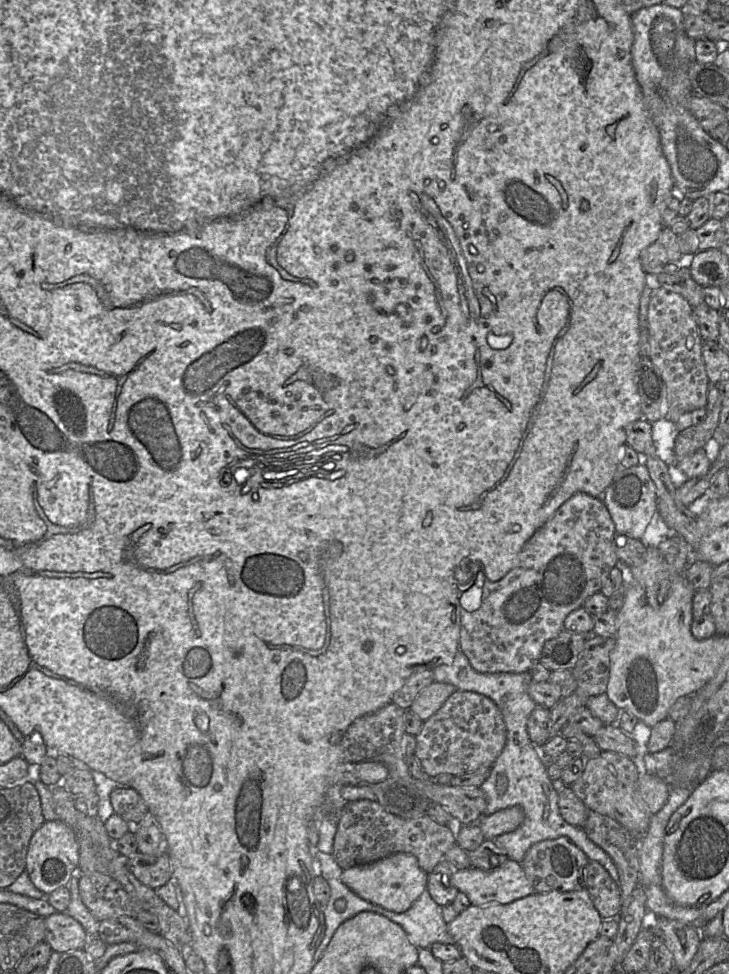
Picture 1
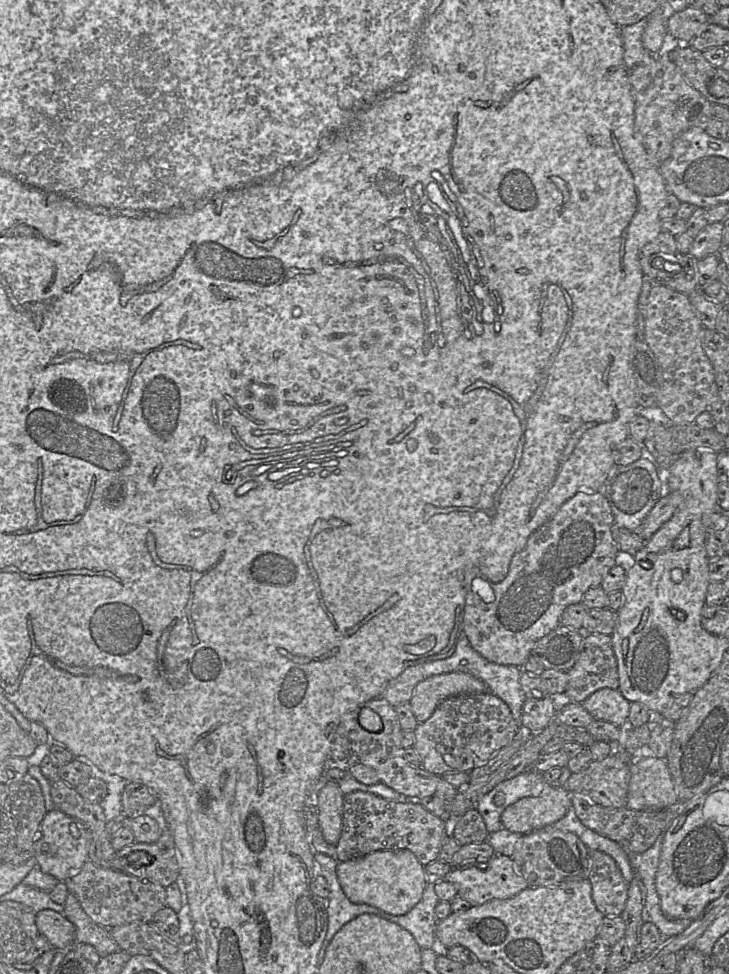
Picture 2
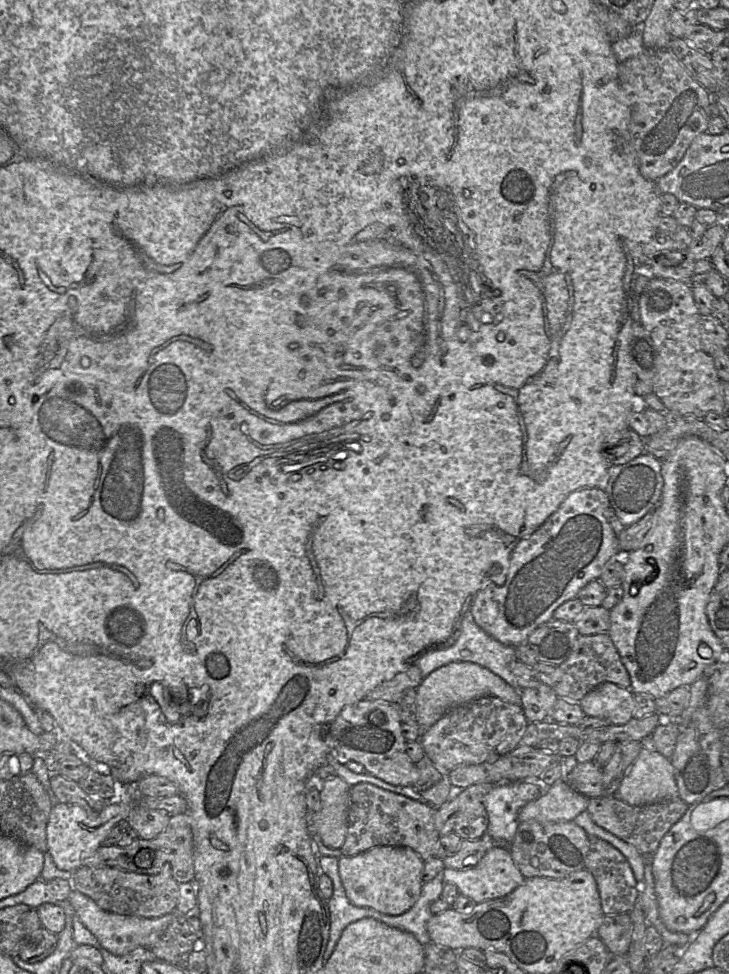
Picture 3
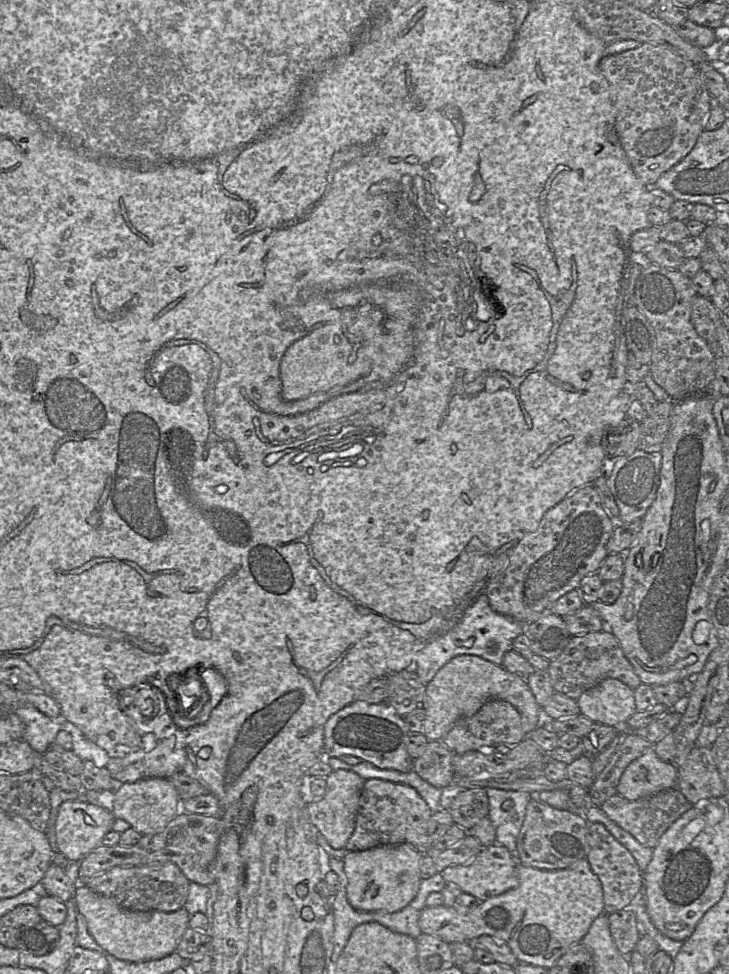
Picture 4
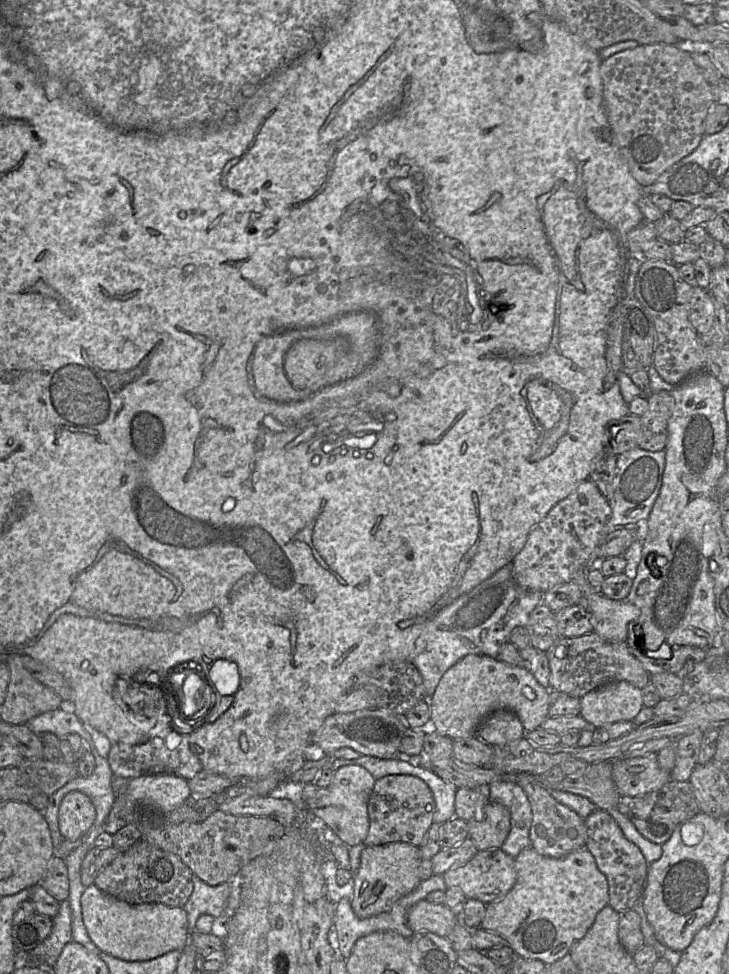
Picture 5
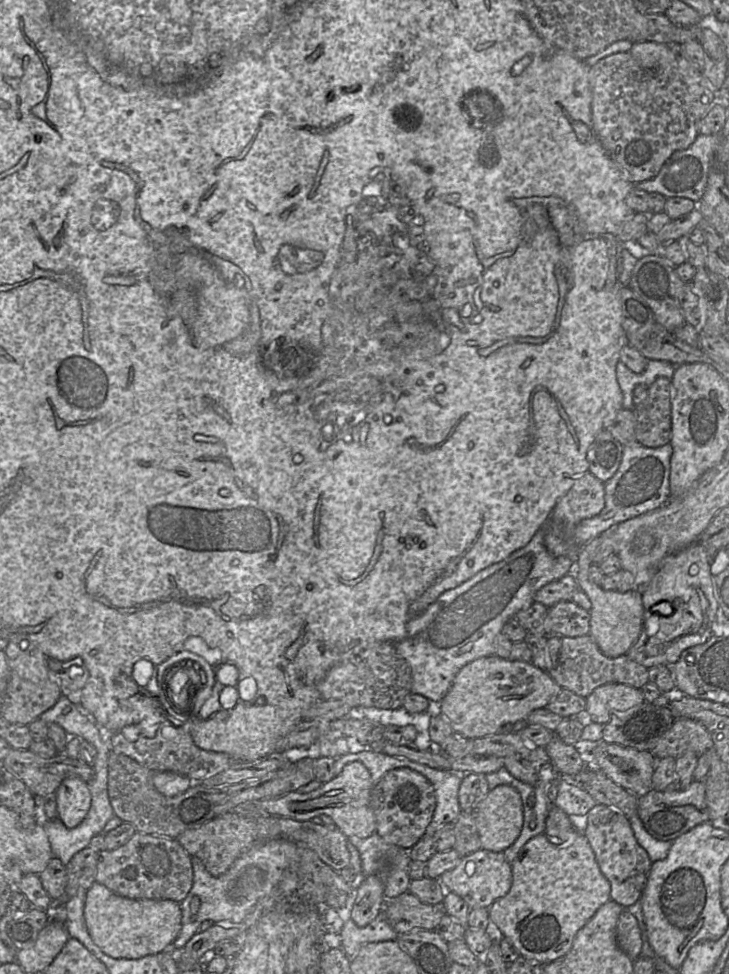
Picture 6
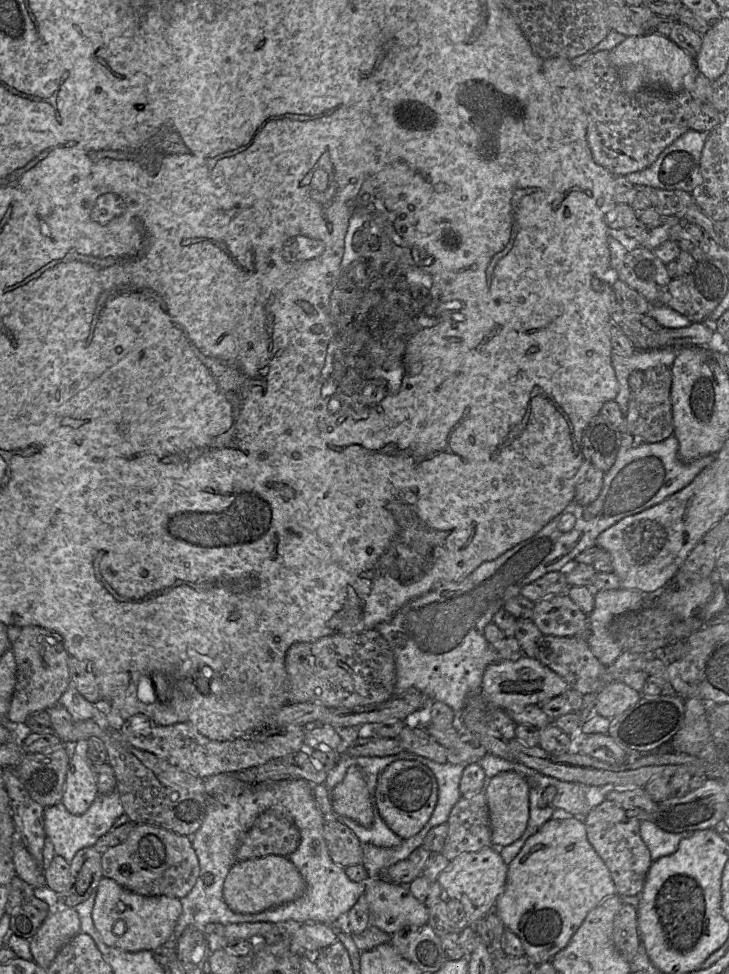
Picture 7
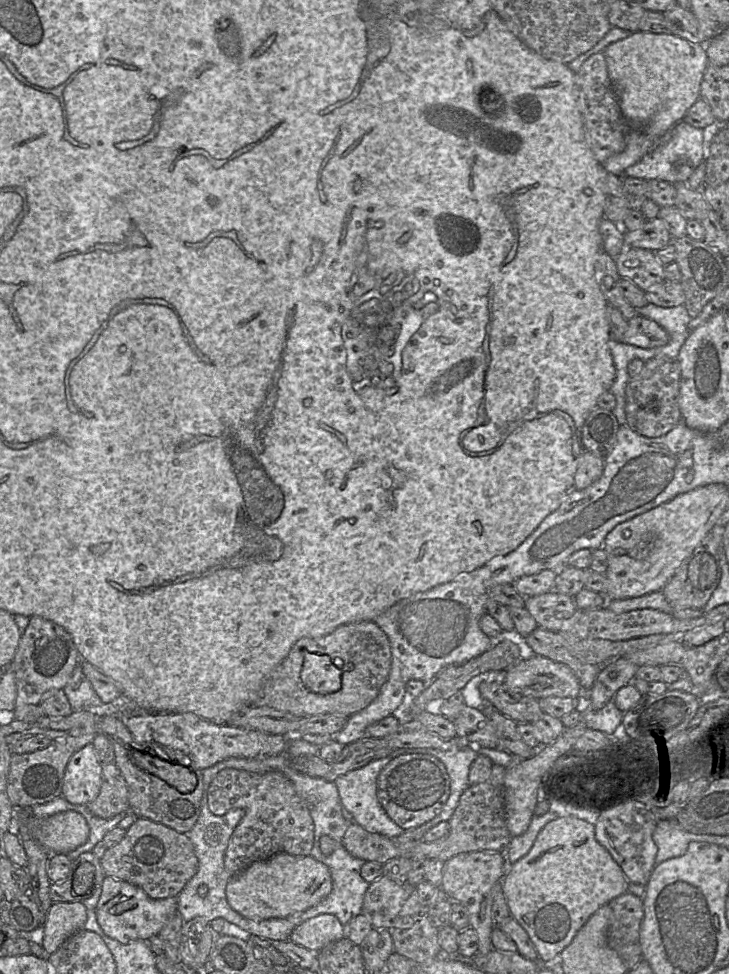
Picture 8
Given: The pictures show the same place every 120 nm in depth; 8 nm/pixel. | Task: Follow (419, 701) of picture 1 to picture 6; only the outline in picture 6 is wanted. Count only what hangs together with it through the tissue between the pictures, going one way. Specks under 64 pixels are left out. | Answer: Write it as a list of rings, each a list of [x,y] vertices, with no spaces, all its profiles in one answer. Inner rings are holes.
[[[497,655],[486,656],[468,663],[456,674],[450,689],[438,704],[438,712],[447,719],[454,732],[467,739],[482,738],[502,731],[503,727],[525,724],[533,710],[545,708],[561,689],[548,672],[531,662],[503,659]]]

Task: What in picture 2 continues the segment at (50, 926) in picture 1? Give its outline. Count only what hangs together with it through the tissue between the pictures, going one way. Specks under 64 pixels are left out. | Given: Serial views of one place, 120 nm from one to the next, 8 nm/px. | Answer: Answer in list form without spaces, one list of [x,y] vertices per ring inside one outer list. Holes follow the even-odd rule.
[[[44,909],[36,913],[36,926],[56,950],[68,950],[75,945],[76,929],[62,914]]]

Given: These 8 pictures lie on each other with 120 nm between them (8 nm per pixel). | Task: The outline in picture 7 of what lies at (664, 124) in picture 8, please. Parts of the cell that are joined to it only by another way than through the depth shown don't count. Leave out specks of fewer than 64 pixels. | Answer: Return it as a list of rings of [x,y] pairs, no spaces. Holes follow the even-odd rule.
[[[653,32],[628,36],[609,51],[609,58],[618,71],[623,89],[629,94],[636,94],[645,89],[678,93],[693,83],[700,73],[695,59],[690,54],[677,46],[669,37]]]

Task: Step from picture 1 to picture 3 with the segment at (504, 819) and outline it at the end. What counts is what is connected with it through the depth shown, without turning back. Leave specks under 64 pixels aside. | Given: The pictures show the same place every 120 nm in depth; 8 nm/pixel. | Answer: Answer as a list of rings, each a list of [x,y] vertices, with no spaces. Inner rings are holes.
[[[560,780],[555,784],[545,788],[544,793],[536,800],[523,806],[518,813],[519,823],[527,821],[537,822],[565,822],[573,821],[580,813],[586,811],[588,797],[572,789],[565,780]]]

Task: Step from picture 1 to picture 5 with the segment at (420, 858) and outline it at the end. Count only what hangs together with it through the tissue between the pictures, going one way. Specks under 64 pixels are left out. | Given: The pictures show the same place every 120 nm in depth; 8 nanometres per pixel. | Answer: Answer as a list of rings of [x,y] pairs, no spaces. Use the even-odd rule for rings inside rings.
[[[387,775],[375,781],[370,794],[367,811],[369,831],[363,841],[365,846],[405,842],[419,846],[433,823],[435,802],[432,791],[420,778],[412,775]]]

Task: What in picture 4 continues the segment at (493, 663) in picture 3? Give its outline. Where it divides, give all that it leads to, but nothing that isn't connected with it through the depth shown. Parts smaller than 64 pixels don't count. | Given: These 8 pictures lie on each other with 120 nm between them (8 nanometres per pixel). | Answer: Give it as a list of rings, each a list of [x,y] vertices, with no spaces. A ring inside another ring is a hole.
[[[481,594],[449,632],[432,639],[417,654],[415,671],[426,686],[446,663],[459,655],[475,655],[496,665],[502,665],[504,654],[513,650],[513,641],[523,631],[522,622],[494,611],[486,594]]]

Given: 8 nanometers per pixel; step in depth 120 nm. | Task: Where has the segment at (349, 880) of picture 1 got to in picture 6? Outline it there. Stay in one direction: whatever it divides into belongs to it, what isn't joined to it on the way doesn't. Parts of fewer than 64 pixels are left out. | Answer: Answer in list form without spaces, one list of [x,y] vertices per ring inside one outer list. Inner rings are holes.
[[[376,875],[362,876],[351,908],[351,919],[359,927],[368,925],[382,911],[385,900],[382,880]]]

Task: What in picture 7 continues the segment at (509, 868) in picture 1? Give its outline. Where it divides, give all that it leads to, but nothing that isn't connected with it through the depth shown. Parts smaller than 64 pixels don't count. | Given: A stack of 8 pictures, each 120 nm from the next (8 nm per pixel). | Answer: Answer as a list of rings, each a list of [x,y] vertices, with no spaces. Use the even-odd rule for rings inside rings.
[[[489,846],[476,852],[458,855],[439,874],[437,882],[442,888],[444,898],[461,902],[468,918],[468,925],[473,926],[494,910],[497,898],[505,889],[507,871],[508,865],[500,855],[499,848]]]

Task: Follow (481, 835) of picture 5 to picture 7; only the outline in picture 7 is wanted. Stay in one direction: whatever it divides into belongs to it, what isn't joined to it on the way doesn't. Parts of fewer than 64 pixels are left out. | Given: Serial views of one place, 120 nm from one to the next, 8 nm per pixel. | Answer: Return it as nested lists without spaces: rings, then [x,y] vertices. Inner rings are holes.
[[[505,771],[488,779],[485,795],[491,824],[492,845],[501,848],[517,841],[527,828],[529,819],[529,784],[514,771]]]

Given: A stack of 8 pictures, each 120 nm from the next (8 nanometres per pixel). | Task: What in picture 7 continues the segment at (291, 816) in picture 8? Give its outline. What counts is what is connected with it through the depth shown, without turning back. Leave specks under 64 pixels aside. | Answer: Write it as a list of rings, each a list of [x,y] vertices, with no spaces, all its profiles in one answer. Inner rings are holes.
[[[274,810],[260,814],[242,837],[236,860],[244,861],[268,855],[289,856],[300,843],[300,832],[288,817]]]

